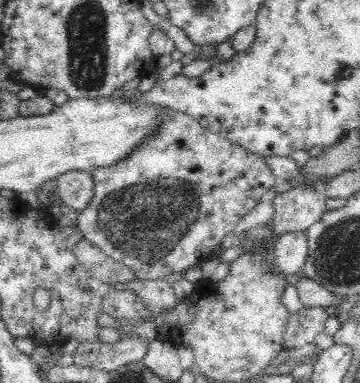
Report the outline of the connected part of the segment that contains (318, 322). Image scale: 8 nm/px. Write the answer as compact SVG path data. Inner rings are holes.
M306 306L292 313L292 319L288 321L288 327L284 331L284 348L300 349L314 343L315 337L324 332L329 317L326 309Z

